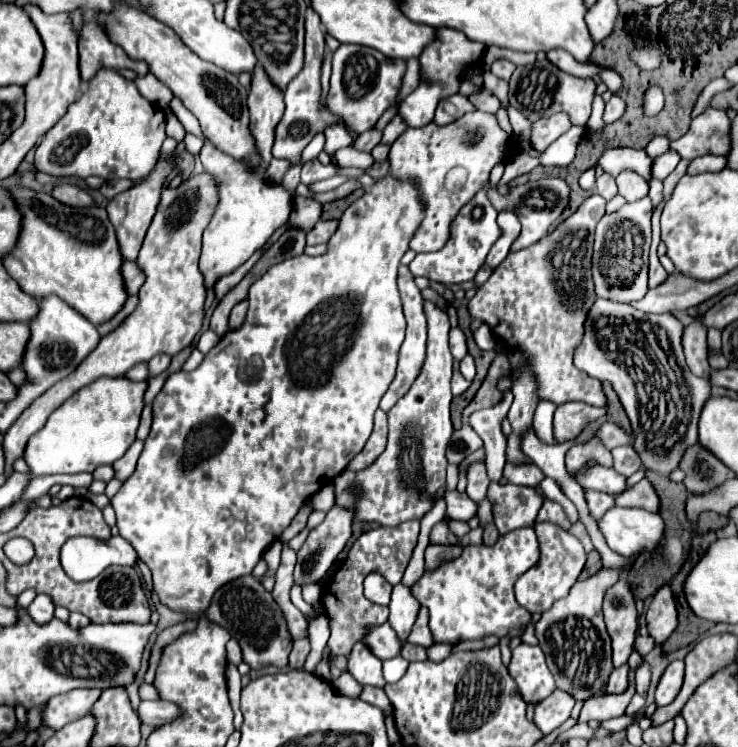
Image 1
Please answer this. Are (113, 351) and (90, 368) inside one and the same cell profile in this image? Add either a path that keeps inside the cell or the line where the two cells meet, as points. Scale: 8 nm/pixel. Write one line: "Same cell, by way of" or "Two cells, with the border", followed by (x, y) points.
Same cell, by way of (102, 358)

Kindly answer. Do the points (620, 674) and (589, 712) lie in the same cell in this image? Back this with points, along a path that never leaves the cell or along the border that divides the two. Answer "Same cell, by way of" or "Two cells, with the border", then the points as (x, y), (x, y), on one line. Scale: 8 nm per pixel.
Two cells, with the border (607, 693), (624, 693), (628, 689), (629, 679), (631, 677)

